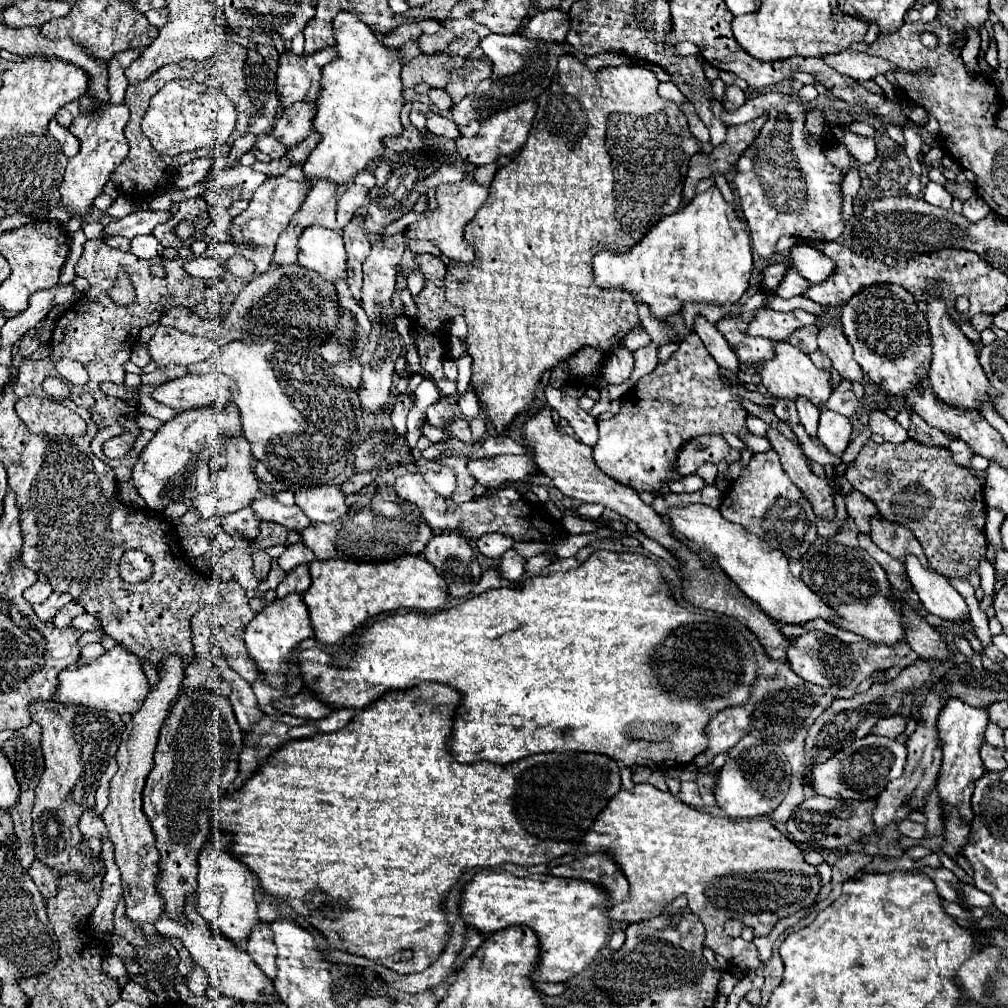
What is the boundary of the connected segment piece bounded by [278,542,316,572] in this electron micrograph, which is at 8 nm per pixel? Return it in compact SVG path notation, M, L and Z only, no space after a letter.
M302 542L298 544L290 544L286 548L286 552L278 558L278 566L284 570L284 572L290 572L294 570L298 564L308 564L316 560L316 556L310 552L310 548L306 548Z

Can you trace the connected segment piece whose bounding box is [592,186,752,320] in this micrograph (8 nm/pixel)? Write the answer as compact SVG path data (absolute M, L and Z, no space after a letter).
M712 186L682 206L676 214L660 220L630 252L614 256L600 252L592 260L598 288L620 288L632 294L632 300L644 302L654 318L666 320L678 314L684 302L704 302L728 308L730 298L740 298L752 276L752 252L748 232L738 212Z

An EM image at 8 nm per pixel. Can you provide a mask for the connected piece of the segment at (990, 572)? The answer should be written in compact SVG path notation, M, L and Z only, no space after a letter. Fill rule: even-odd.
M984 557L980 561L979 571L981 578L980 587L982 588L984 595L993 595L995 582L994 565Z

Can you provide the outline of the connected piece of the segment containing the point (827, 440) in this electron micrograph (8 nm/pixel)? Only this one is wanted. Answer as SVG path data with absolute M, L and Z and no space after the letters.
M822 410L820 414L820 426L818 426L818 440L834 454L842 456L846 446L850 444L852 436L852 424L848 418L844 418L838 412Z

